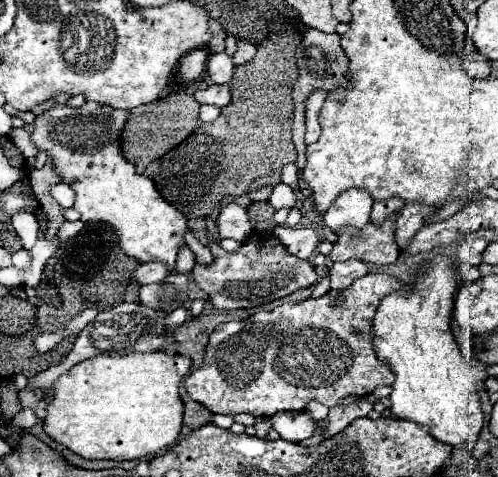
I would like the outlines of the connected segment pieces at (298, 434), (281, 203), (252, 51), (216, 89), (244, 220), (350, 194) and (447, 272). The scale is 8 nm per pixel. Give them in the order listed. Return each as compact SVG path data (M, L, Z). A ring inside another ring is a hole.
M284 412L284 414L274 414L272 418L272 428L280 434L282 440L288 442L302 442L318 432L318 422L314 422L308 412Z
M278 184L274 190L272 190L272 196L270 196L270 204L278 210L278 208L294 208L296 204L296 196L292 192L290 186L286 184Z
M238 40L238 46L236 46L236 52L232 56L234 64L246 64L248 60L252 60L256 56L256 46L254 44L248 44L246 40Z
M210 84L206 88L200 88L194 92L194 98L200 104L216 104L216 106L226 106L230 102L230 86L216 86Z
M230 202L220 210L216 226L220 238L232 238L244 242L252 234L252 224L248 222L248 214L236 202Z
M346 190L336 198L332 208L324 214L324 224L338 234L342 228L358 228L362 230L370 220L372 198L364 190Z
M436 256L430 262L428 270L422 272L422 276L416 280L416 284L406 284L406 288L382 300L374 318L374 336L376 336L376 354L380 356L380 360L386 360L396 374L390 394L392 402L390 414L394 418L426 426L432 438L436 438L438 442L444 442L452 448L464 448L464 444L470 438L470 428L474 426L474 422L482 422L482 402L476 390L474 368L462 356L458 344L454 342L454 334L450 330L456 280L458 280L458 270L452 268L450 258Z

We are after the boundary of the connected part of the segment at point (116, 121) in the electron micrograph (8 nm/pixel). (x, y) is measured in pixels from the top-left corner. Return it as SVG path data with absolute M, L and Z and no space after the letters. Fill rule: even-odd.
M54 102L50 110L44 114L36 116L32 122L32 132L30 138L38 152L46 152L52 168L56 170L56 176L72 186L76 192L74 200L74 210L80 212L82 222L108 222L120 238L122 250L128 256L134 256L140 262L166 262L170 270L174 270L174 260L178 254L178 248L184 244L184 230L186 218L182 212L178 212L174 206L170 206L160 192L156 190L154 182L148 176L142 176L136 172L136 164L128 162L120 150L120 138L122 138L122 128L128 120L130 110L116 110L112 106L98 106L98 102L86 102L80 108L72 108L68 104Z

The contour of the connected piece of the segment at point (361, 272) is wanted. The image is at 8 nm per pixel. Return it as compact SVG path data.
M344 260L344 262L334 262L334 266L330 268L330 280L332 280L332 288L340 290L340 288L348 288L356 278L366 276L368 274L368 266L360 260Z

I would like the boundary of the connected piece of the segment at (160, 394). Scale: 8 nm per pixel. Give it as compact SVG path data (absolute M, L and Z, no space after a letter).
M132 352L128 356L94 356L72 366L54 382L54 400L48 406L44 432L68 450L88 460L146 460L146 456L168 450L180 430L184 418L184 402L180 398L180 382L190 372L192 360L182 354L166 352Z

